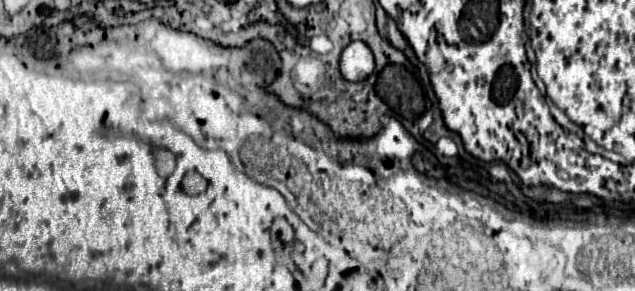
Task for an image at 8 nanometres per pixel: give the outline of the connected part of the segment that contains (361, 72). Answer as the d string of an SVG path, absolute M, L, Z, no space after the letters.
M351 42L341 52L339 70L341 70L341 76L349 82L365 80L375 70L375 60L371 50L363 42Z

